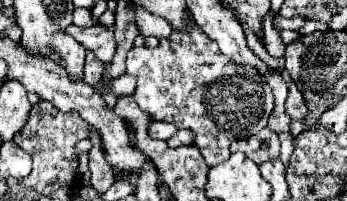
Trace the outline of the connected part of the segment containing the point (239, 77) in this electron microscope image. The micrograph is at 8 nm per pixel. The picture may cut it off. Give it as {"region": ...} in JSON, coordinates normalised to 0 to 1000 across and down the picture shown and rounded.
{"region":[[[559,134],[553,154],[496,154],[484,194],[461,194],[455,234],[380,234],[363,284],[363,363],[392,383],[386,493],[409,552],[432,562],[455,602],[507,612],[519,642],[548,642],[559,682],[559,721],[576,741],[599,831],[628,821],[640,791],[663,781],[657,721],[680,692],[720,682],[767,632],[772,582],[790,532],[790,473],[772,413],[744,373],[738,343],[715,323],[674,323],[640,284],[628,224],[582,164],[582,144]]]}

